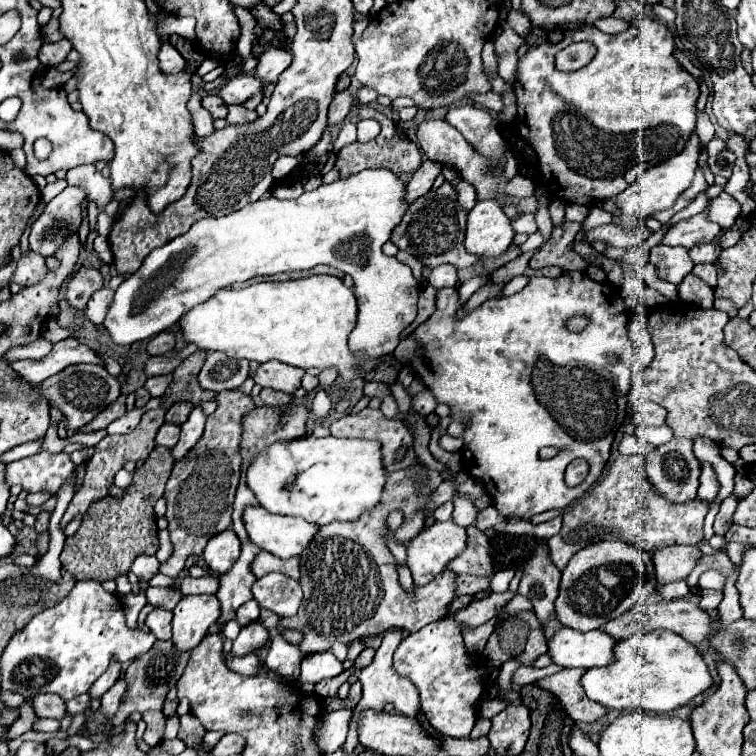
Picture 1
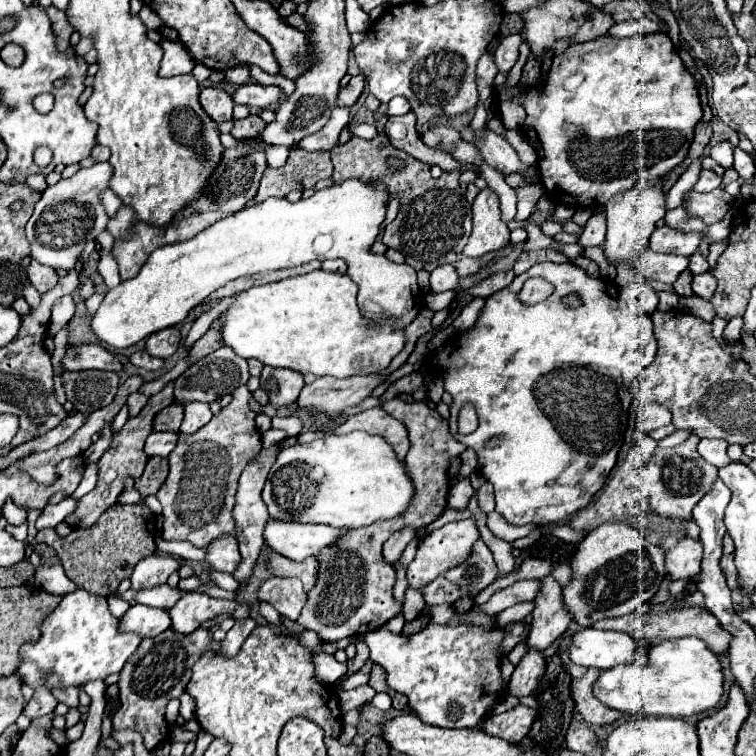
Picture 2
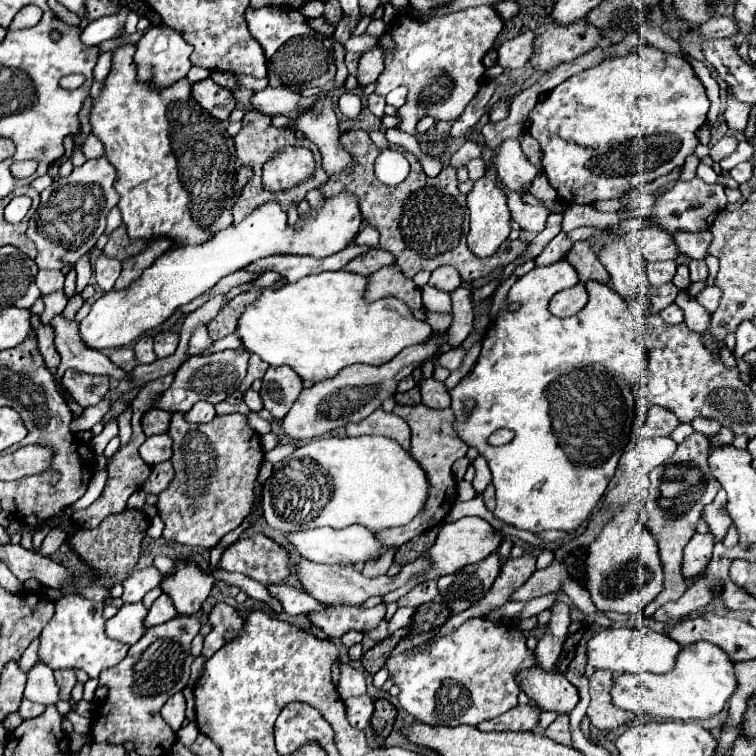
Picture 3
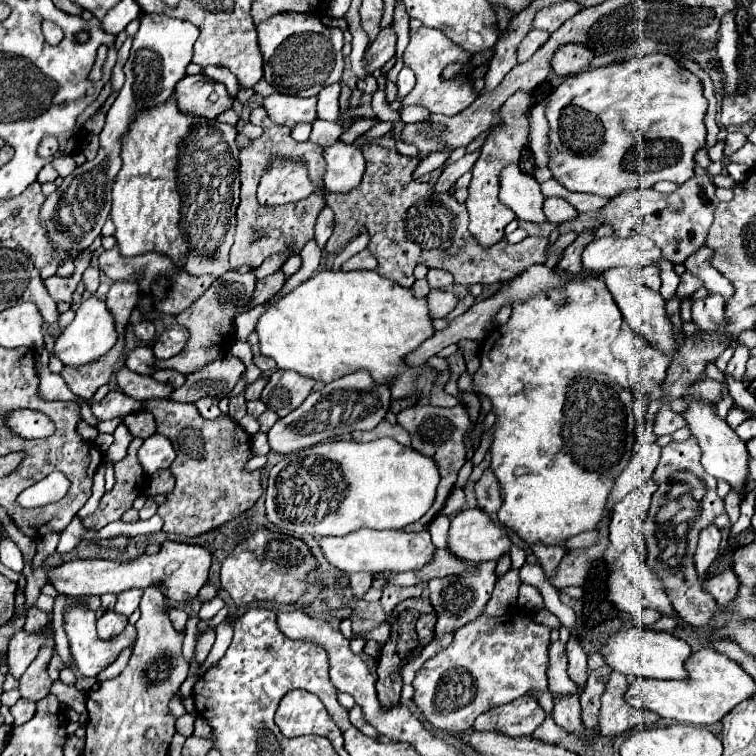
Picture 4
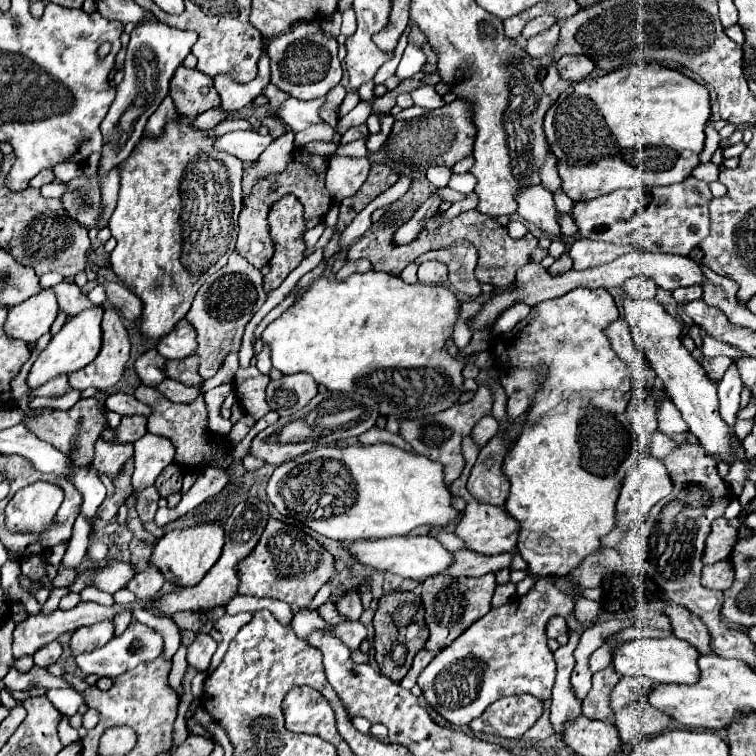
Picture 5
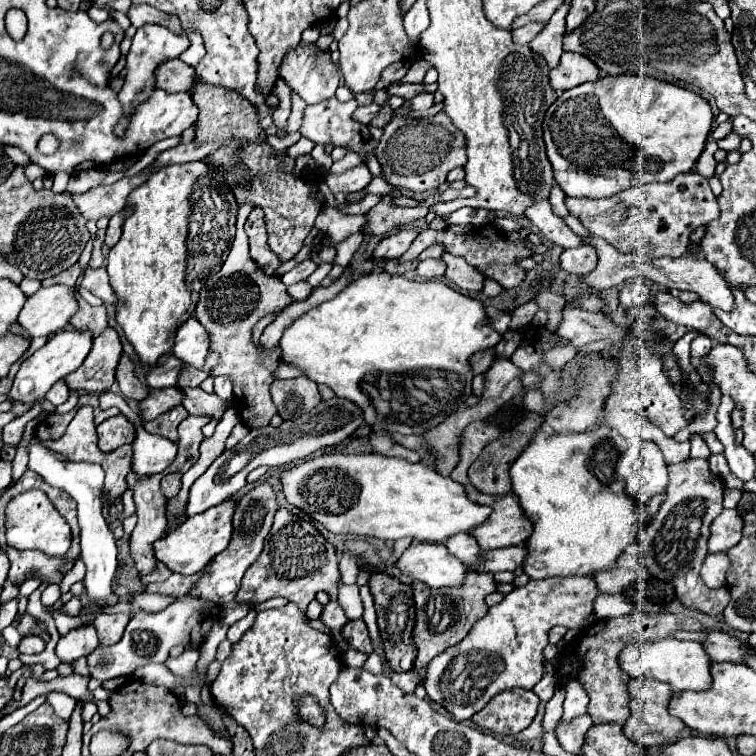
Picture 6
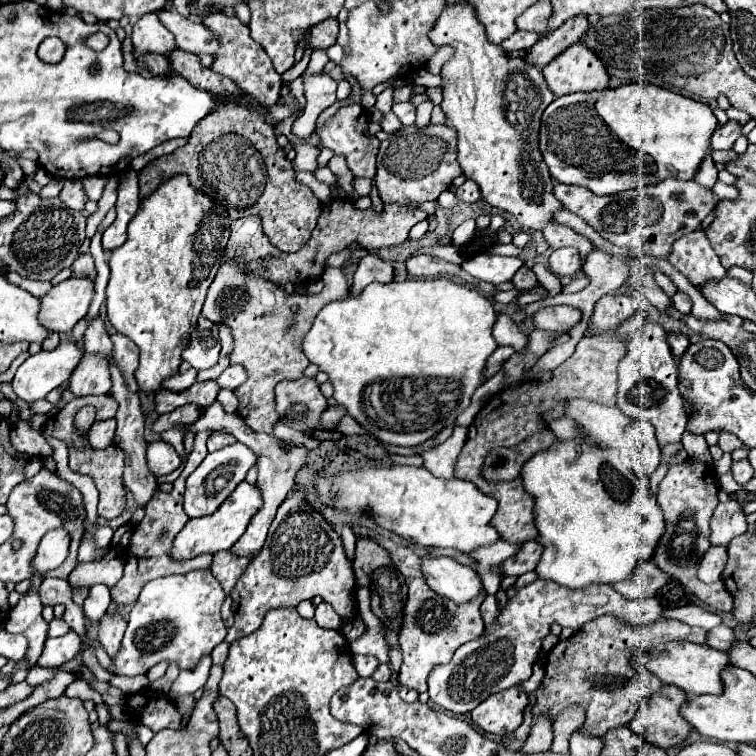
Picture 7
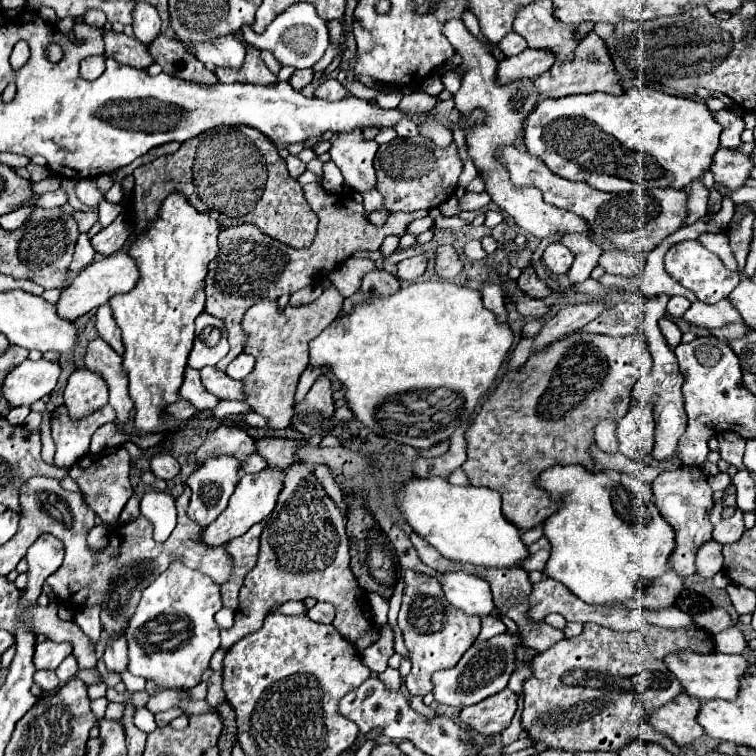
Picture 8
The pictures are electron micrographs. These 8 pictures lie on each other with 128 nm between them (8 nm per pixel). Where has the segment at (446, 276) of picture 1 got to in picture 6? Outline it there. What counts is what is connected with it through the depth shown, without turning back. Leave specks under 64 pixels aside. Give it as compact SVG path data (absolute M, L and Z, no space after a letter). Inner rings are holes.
M434 258L420 262L418 268L416 268L416 274L418 274L420 278L426 278L426 280L440 278L440 276L444 276L444 272L446 272L444 260L434 260Z

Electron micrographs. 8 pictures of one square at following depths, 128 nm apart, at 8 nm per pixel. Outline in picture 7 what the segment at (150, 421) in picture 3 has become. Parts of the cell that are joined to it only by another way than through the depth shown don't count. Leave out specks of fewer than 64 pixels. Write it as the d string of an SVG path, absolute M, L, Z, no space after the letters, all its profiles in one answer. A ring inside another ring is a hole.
M116 418L94 422L94 426L88 432L88 442L92 448L108 448L110 444L114 444L114 434L116 434Z

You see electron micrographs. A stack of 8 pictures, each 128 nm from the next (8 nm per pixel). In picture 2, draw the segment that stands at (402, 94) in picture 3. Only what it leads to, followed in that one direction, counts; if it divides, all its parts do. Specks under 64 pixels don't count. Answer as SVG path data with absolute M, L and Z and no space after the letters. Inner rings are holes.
M396 96L388 102L388 116L402 116L406 112L410 112L410 104L408 104L406 98Z

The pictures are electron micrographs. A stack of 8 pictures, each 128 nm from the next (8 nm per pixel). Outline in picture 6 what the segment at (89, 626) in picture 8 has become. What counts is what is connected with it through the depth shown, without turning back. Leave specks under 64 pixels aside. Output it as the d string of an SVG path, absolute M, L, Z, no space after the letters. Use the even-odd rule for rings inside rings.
M38 436L30 438L28 444L28 468L34 470L48 482L50 486L58 486L60 490L68 492L78 502L78 526L80 526L80 546L82 546L82 562L86 564L86 578L84 586L92 602L104 606L104 604L116 604L114 592L110 588L112 578L116 574L116 540L110 532L106 518L102 514L102 488L104 488L104 470L96 464L84 464L84 462L72 462L62 458L62 454L46 448Z

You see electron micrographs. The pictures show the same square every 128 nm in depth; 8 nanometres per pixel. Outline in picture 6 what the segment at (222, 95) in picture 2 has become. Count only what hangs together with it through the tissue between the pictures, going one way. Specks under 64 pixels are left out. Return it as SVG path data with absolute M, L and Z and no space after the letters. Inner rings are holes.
M168 60L160 70L156 70L158 88L166 92L192 92L198 82L198 76L192 66L184 64L182 60Z

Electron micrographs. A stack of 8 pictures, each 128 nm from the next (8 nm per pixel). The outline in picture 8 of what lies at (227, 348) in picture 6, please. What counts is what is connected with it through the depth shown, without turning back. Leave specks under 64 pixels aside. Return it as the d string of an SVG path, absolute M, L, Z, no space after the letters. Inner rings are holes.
M328 284L328 288L322 292L320 298L306 306L286 306L284 310L278 308L276 300L262 298L258 304L250 306L244 312L242 318L242 330L246 332L244 350L246 354L252 354L256 358L252 374L244 378L242 394L244 402L260 416L268 420L270 430L288 428L292 420L292 404L294 404L294 392L300 374L308 366L308 342L336 318L334 314L342 310L344 296L338 292L334 284Z

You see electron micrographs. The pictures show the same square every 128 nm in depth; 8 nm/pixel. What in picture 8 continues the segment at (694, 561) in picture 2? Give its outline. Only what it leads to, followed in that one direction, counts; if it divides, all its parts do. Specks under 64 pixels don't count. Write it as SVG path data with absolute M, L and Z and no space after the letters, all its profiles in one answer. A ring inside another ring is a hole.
M724 496L714 504L710 510L710 522L714 526L712 538L720 544L736 542L746 530L742 522L742 510L736 506L736 496Z

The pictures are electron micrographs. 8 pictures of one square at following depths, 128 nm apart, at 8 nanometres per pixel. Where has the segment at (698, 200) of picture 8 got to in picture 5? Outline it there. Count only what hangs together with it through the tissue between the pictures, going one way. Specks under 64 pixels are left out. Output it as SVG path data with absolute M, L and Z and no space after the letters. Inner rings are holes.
M712 120L708 122L708 126L706 126L706 144L704 144L704 150L702 150L702 154L700 154L700 162L710 162L710 158L712 158L712 154L716 152L720 148L720 134L718 134L718 130L712 126Z

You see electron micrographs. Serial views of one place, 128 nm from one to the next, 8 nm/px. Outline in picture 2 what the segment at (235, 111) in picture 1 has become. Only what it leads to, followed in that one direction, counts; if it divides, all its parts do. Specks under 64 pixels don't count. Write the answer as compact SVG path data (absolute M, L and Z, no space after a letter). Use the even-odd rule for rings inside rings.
M250 114L248 118L244 118L244 120L234 120L234 128L230 130L230 134L234 136L234 138L246 138L246 140L250 140L250 138L254 138L254 136L258 136L260 132L262 132L262 128L264 128L264 122L260 120L260 116L256 116L256 114Z

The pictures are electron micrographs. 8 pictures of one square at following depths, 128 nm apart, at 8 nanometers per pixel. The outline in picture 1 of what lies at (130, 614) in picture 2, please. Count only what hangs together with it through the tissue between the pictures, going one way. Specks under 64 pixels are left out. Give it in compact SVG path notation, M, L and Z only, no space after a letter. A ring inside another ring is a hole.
M164 608L150 612L146 618L146 626L152 630L152 634L158 640L170 640L170 634L172 634L170 622L172 622L172 610L164 610Z

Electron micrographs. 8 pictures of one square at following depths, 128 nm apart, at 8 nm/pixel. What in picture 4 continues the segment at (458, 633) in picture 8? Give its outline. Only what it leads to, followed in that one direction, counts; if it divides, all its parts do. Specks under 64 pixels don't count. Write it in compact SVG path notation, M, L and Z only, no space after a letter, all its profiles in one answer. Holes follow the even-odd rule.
M488 560L484 564L478 564L476 568L470 568L462 574L456 576L446 576L446 578L438 578L428 582L428 590L430 590L430 602L438 614L438 622L436 622L436 634L442 632L450 632L450 630L458 630L460 626L464 626L466 622L478 618L486 606L486 602L490 600L490 594L494 590L494 584L498 580L496 572L496 562Z

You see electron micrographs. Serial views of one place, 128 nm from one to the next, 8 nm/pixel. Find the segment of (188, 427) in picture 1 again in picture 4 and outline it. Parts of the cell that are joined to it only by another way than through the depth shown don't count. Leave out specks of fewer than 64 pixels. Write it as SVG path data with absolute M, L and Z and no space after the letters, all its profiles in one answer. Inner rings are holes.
M210 396L200 398L200 400L196 402L196 408L198 408L200 416L206 418L206 420L214 420L214 418L218 418L218 416L222 414L220 408L218 408L218 400L216 400L216 398L210 398Z

